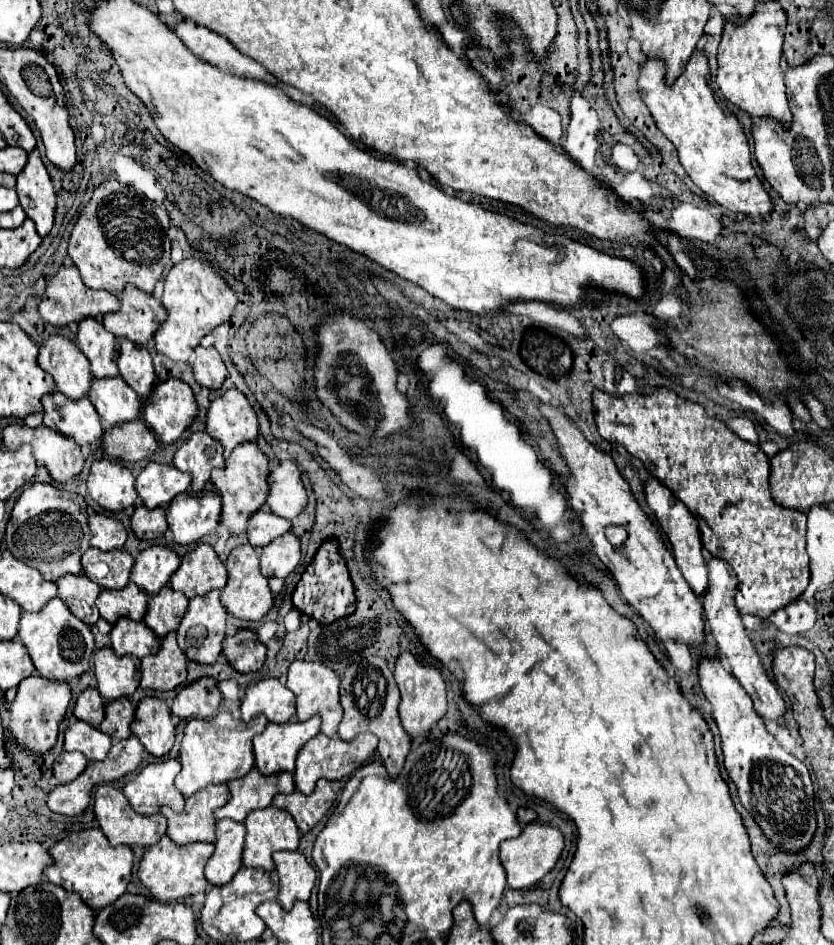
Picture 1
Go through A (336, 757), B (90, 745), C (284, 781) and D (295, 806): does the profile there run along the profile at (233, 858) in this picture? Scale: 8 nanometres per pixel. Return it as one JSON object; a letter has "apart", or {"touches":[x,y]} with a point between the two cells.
{"A":"apart","B":"apart","C":{"touches":[230,819]},"D":"apart"}

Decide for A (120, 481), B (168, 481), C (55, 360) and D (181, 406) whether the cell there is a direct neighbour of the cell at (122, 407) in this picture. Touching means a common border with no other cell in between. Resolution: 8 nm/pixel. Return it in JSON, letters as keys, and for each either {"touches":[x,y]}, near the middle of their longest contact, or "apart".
{"A":"apart","B":"apart","C":{"touches":[90,386]},"D":{"touches":[141,409]}}

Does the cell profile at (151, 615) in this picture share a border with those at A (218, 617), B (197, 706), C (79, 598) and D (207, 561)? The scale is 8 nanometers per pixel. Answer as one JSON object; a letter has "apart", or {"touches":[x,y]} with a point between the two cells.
{"A":{"touches":[182,616]},"B":"apart","C":"apart","D":{"touches":[179,591]}}

